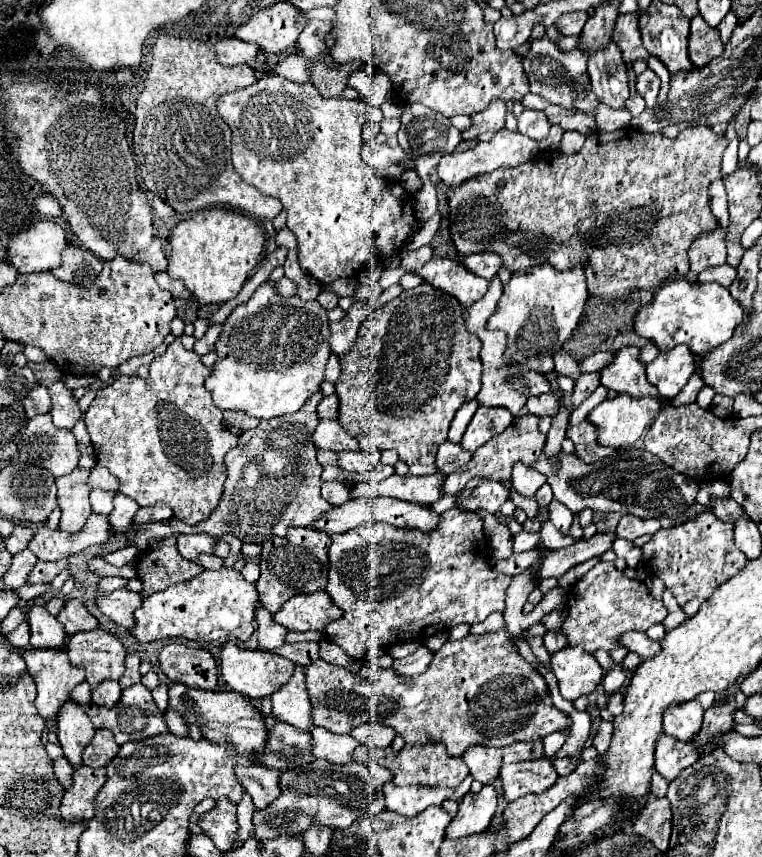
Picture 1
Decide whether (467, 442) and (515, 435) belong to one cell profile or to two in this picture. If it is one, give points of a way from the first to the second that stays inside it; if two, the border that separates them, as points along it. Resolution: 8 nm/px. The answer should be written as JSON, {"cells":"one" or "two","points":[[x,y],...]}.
{"cells":"two","points":[[473,453],[480,446],[489,442],[496,434],[500,434],[500,432],[504,432],[506,428],[509,428],[516,418]]}

